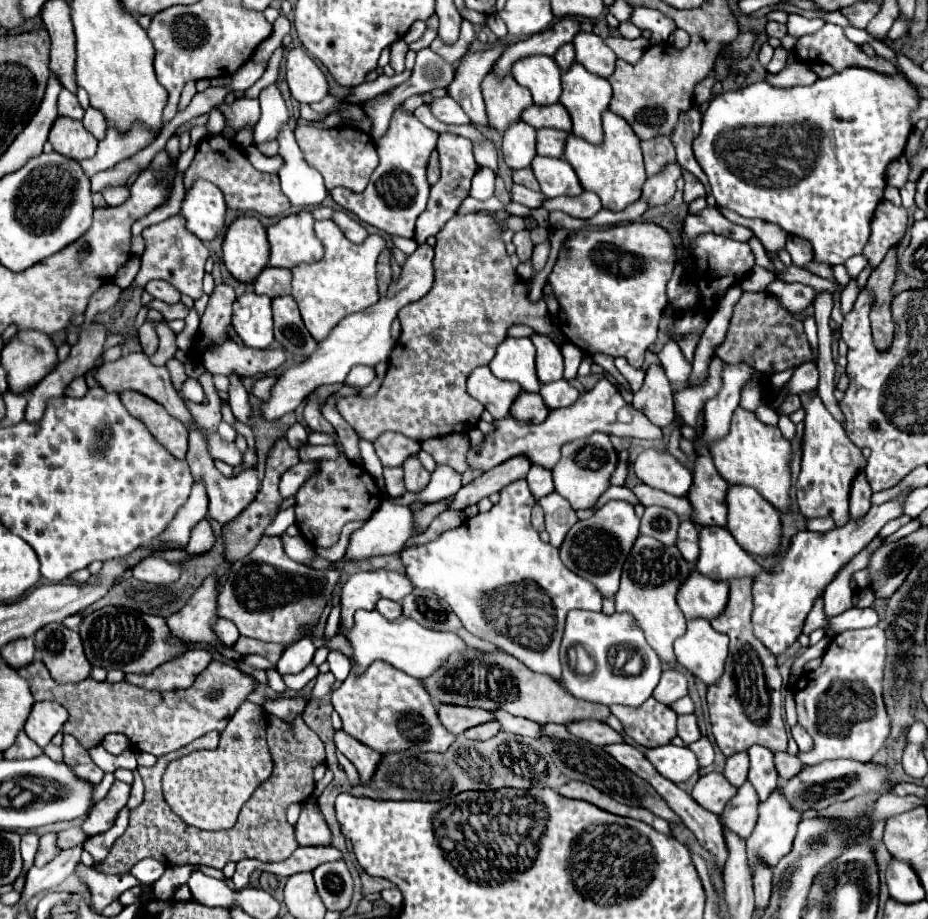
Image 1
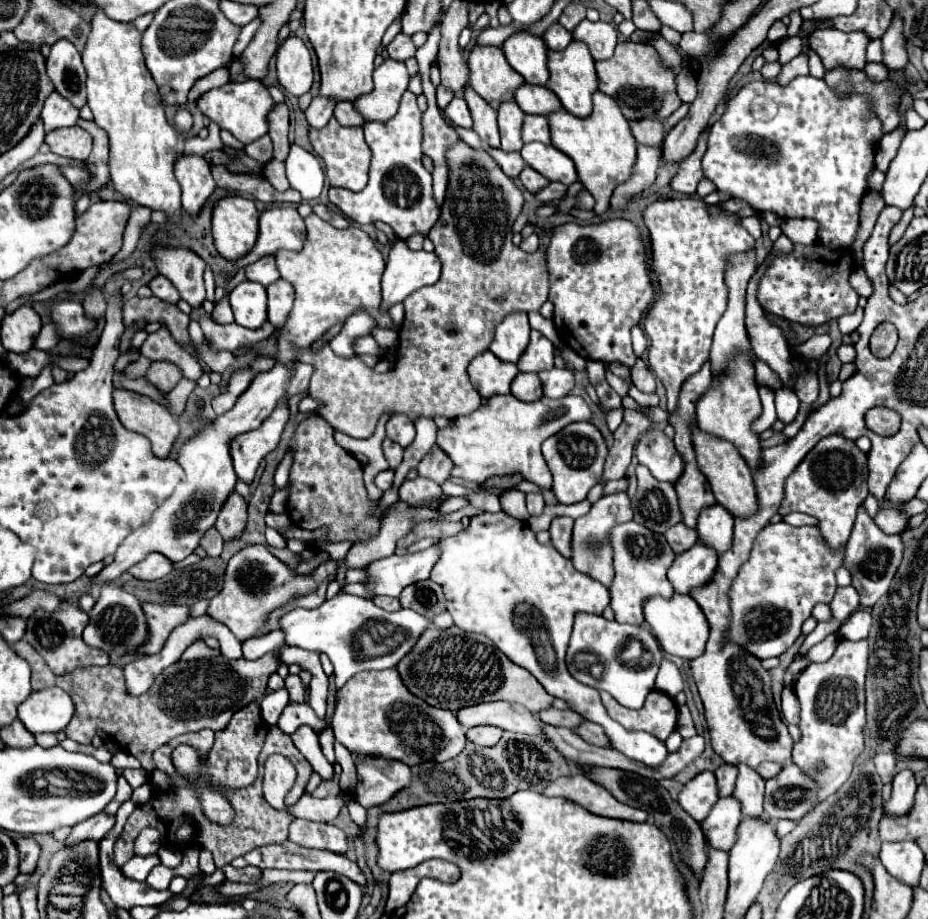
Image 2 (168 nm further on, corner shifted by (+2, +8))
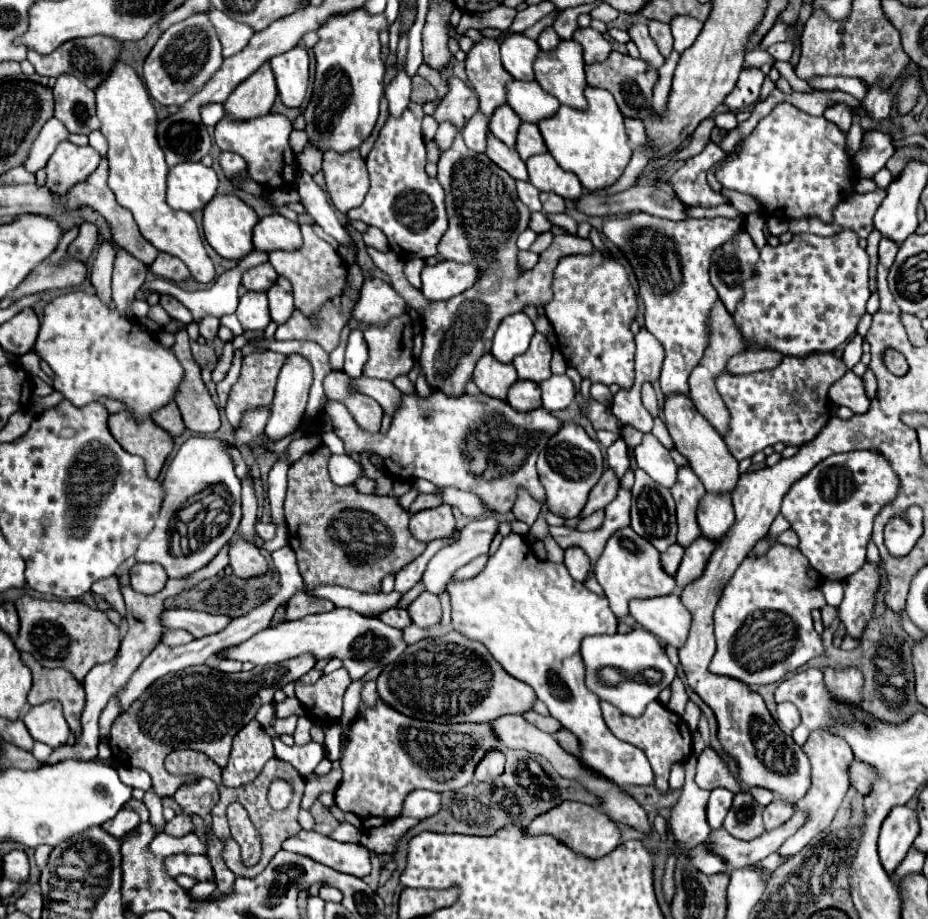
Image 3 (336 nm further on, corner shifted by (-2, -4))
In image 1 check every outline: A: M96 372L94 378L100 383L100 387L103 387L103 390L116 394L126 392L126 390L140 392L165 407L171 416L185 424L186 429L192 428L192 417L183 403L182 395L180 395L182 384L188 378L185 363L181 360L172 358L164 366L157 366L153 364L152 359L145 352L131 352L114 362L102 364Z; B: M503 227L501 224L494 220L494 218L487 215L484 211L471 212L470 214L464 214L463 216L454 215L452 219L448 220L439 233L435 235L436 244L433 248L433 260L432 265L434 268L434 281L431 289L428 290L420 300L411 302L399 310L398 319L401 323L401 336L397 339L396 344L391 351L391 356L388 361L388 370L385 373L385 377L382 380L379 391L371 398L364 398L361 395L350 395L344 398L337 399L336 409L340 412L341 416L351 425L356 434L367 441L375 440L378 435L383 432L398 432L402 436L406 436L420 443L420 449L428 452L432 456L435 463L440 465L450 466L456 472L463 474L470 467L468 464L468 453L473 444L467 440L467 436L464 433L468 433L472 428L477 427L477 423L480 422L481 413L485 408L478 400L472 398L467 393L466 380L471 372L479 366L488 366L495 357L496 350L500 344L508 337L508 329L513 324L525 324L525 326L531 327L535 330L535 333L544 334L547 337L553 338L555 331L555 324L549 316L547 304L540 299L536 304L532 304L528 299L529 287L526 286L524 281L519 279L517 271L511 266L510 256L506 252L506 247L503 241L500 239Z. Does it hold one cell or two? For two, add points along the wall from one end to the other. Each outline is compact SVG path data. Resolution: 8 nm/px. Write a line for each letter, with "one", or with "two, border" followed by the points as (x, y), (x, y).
A: two, border (164, 365), (169, 372), (172, 385), (179, 391)
B: two, border (464, 432), (453, 431), (419, 442)

